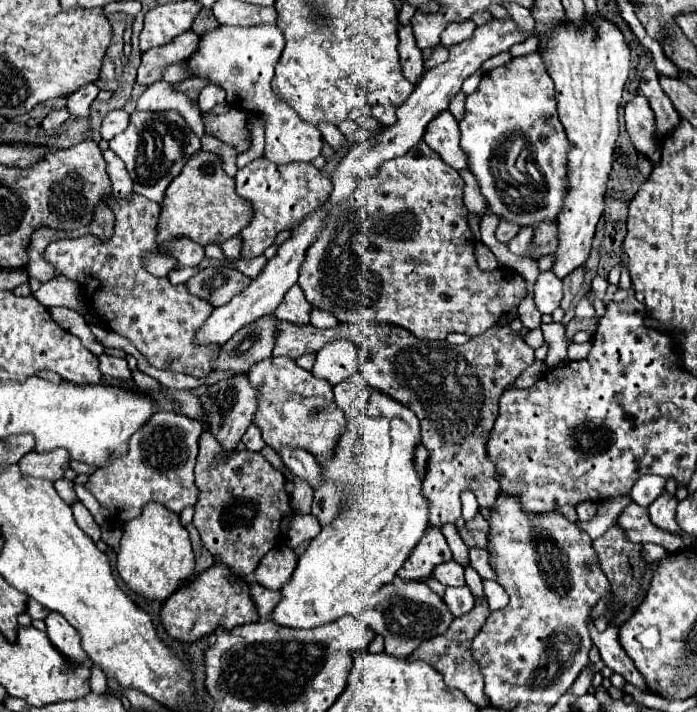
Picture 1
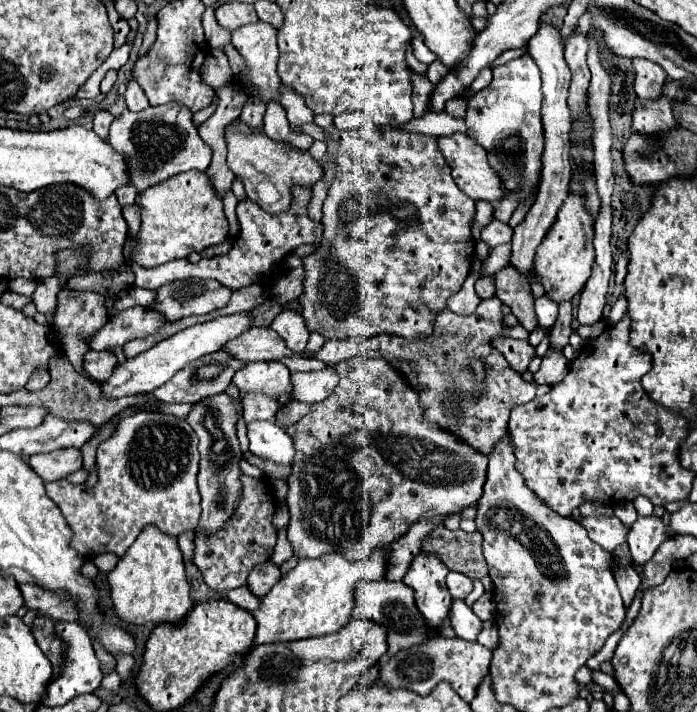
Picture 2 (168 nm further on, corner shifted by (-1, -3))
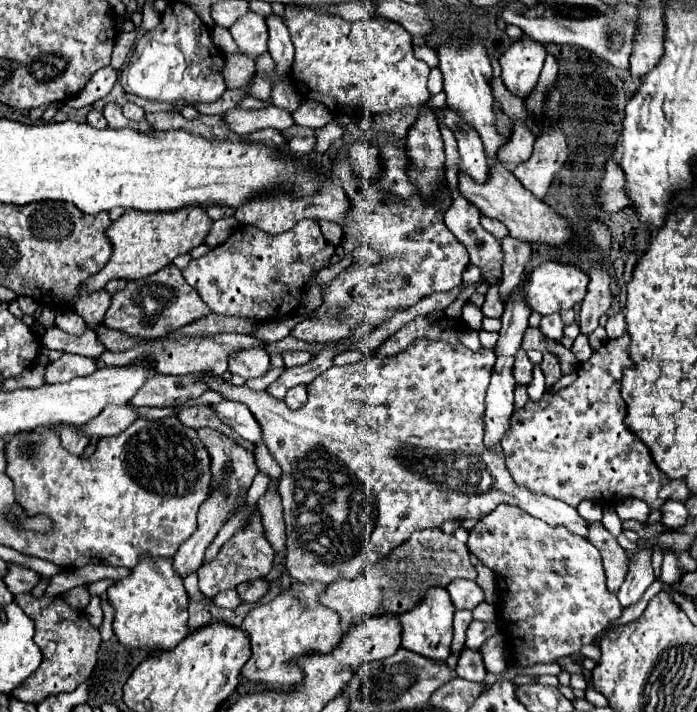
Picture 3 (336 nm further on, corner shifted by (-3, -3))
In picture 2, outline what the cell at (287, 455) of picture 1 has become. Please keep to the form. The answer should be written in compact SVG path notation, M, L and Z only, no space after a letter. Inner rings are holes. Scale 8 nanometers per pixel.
M251 422L249 430L249 450L261 458L273 460L277 464L293 466L295 446L291 436L279 428L275 422Z

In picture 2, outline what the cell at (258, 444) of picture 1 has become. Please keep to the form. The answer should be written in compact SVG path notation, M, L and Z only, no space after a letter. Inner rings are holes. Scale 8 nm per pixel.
M243 394L243 420L249 424L251 420L271 420L277 414L277 406L269 396L253 396L253 394Z

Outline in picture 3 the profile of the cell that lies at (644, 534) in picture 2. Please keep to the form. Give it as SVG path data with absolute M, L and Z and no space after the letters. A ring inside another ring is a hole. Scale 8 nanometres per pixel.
M639 548L637 556L631 556L629 566L631 566L629 574L617 592L617 598L623 604L623 608L639 602L643 592L655 580L653 568L651 568L651 550L649 548Z

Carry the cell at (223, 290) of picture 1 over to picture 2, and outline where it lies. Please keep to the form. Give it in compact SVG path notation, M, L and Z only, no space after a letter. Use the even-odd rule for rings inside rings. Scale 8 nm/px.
M177 280L165 284L157 290L157 300L151 308L157 308L169 322L191 314L207 314L211 310L223 308L231 300L231 290L217 280Z

